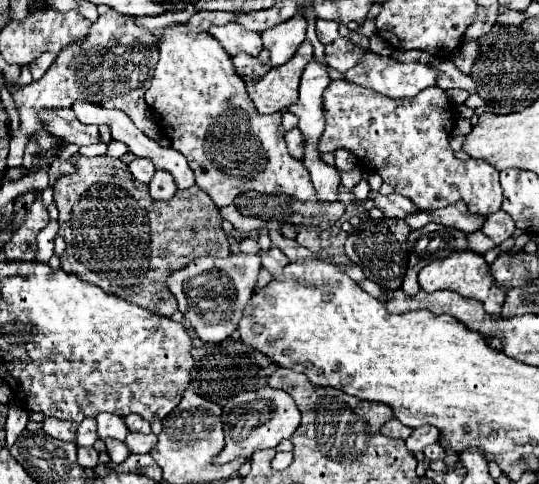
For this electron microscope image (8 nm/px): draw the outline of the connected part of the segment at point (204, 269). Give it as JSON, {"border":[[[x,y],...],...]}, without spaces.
{"border":[[[229,255],[225,259],[219,257],[199,257],[181,271],[175,271],[169,277],[167,287],[179,301],[179,311],[185,315],[187,327],[195,331],[195,335],[205,341],[205,343],[221,343],[223,339],[231,337],[231,333],[237,329],[237,323],[241,321],[245,303],[251,299],[255,283],[257,283],[257,273],[261,269],[261,257],[259,255]]]}

